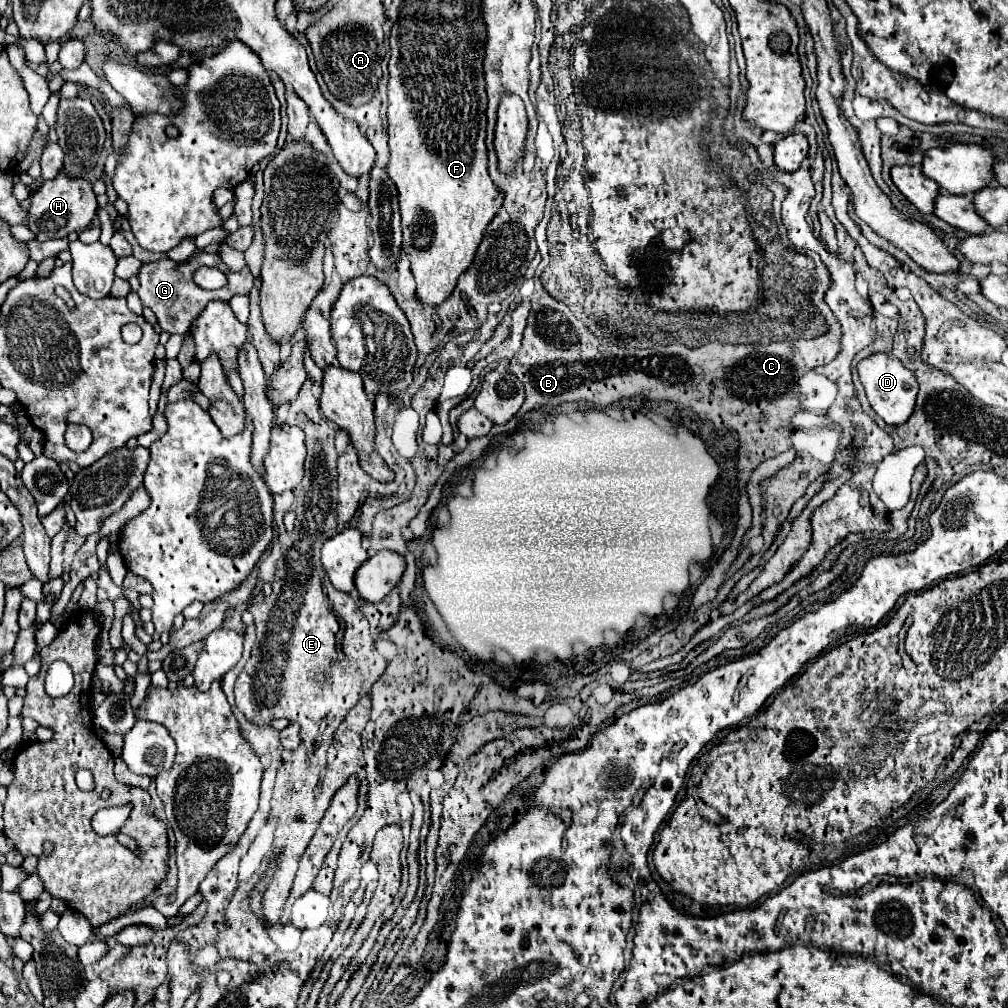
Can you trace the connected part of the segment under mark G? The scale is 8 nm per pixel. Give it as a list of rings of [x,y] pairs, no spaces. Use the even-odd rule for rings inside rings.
[[[197,252],[185,262],[173,262],[173,260],[165,258],[165,260],[143,264],[137,278],[139,278],[139,284],[141,284],[139,286],[139,298],[141,298],[143,306],[151,308],[157,314],[159,326],[167,334],[185,334],[189,330],[191,322],[195,320],[195,312],[201,312],[209,300],[227,302],[235,294],[249,294],[251,288],[253,288],[253,280],[255,280],[247,266],[241,272],[233,272],[223,264],[219,254],[207,254],[207,252]],[[199,266],[211,266],[211,268],[219,268],[221,272],[225,272],[227,278],[229,278],[227,286],[223,286],[221,290],[203,290],[203,288],[199,288],[193,282],[193,272]]]

